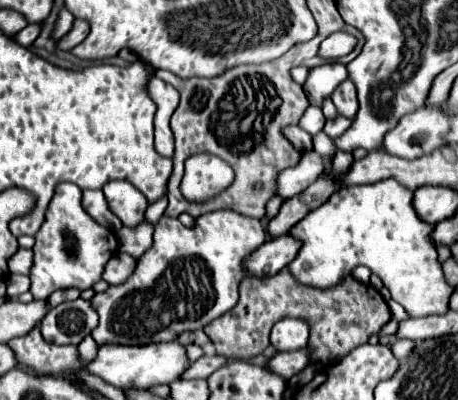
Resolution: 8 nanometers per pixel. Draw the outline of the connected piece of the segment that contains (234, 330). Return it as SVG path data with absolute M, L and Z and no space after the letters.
M287 270L273 278L245 278L239 284L241 298L233 310L207 324L203 330L217 348L217 354L229 360L249 360L269 346L271 326L281 318L299 318L309 324L309 348L313 350L313 364L333 366L349 350L369 342L391 320L391 310L383 296L369 284L357 282L353 276L345 278L333 290L313 290L297 286Z

